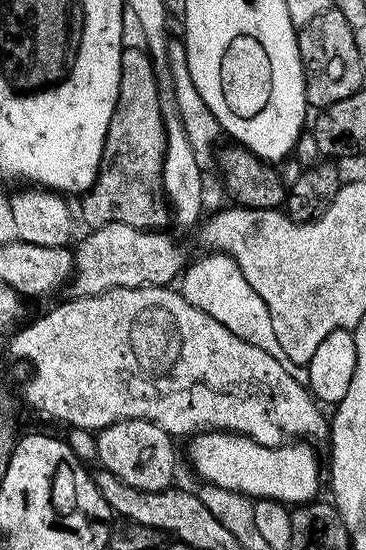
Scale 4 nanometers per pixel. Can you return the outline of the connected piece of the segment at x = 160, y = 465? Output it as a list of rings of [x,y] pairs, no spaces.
[[[140,419],[117,421],[106,429],[97,430],[96,438],[99,447],[97,464],[116,475],[116,479],[124,479],[124,483],[140,487],[140,491],[164,491],[175,484],[174,468],[178,465],[178,457],[174,454],[176,441],[156,427],[156,423]]]

